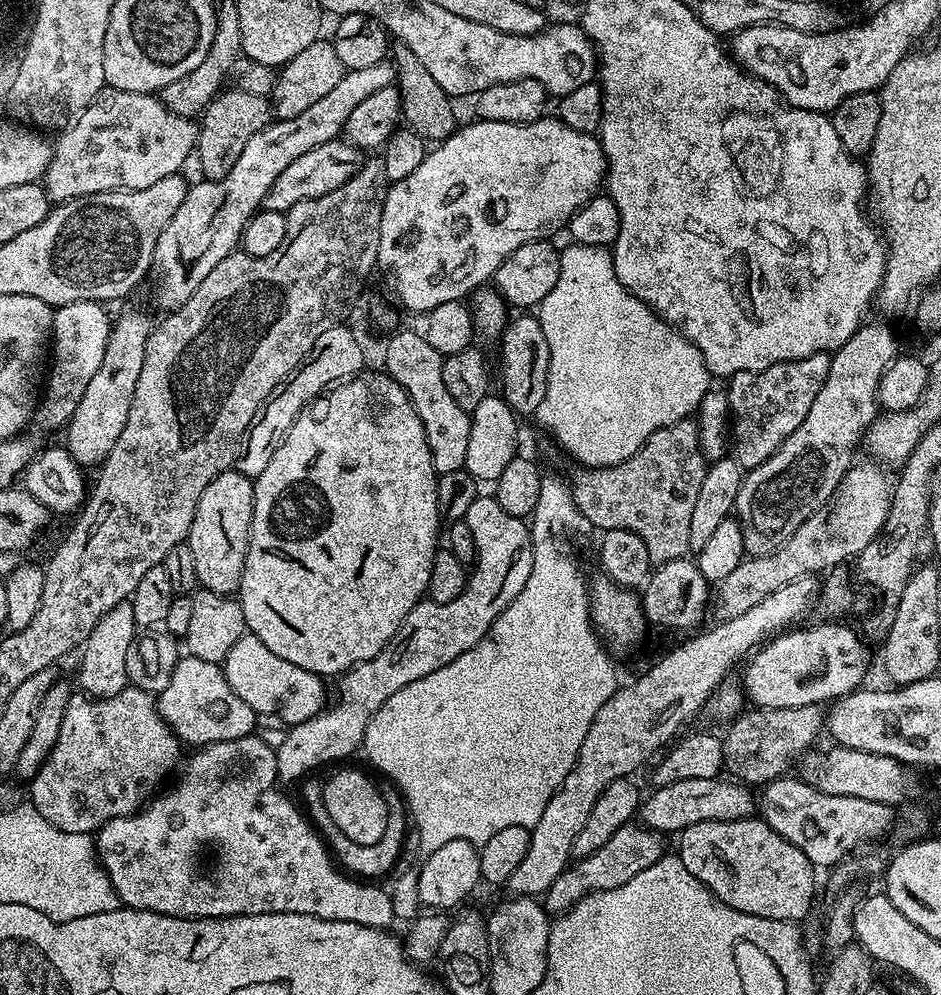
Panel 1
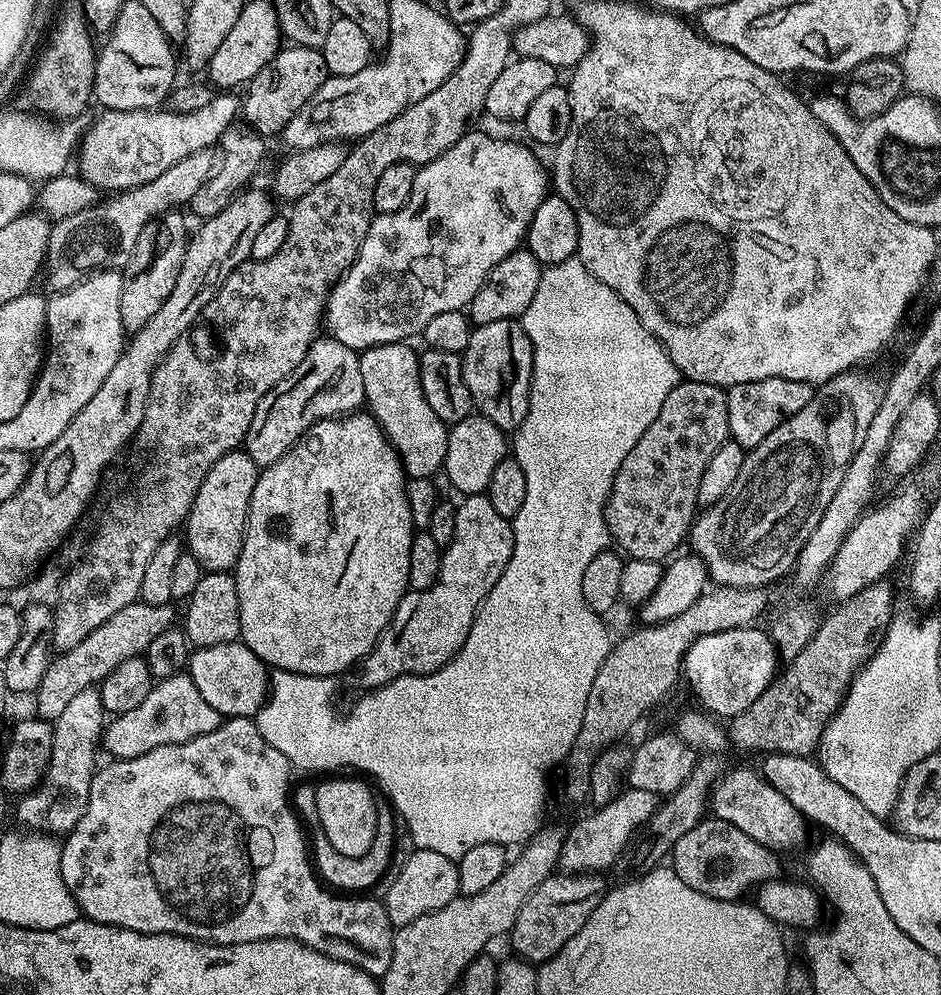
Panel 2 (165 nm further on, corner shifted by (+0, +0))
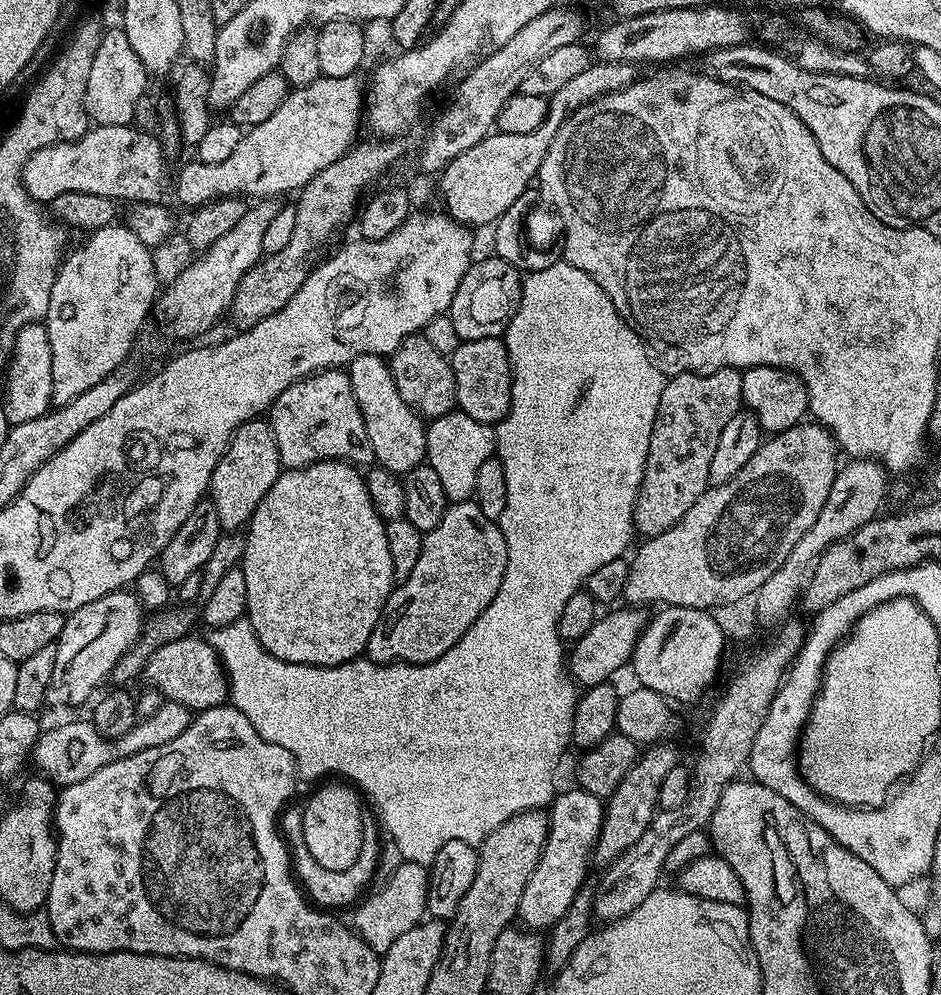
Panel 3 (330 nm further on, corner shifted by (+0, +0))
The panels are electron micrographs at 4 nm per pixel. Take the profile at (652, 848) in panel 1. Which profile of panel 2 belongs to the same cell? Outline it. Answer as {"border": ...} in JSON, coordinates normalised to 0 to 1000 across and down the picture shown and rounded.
{"border":[[[588,878],[580,882],[555,907],[555,915],[550,915],[550,923],[542,938],[544,953],[549,962],[561,966],[566,971],[579,969],[584,963],[623,931],[623,923],[631,919],[642,901],[643,881],[638,878]]]}

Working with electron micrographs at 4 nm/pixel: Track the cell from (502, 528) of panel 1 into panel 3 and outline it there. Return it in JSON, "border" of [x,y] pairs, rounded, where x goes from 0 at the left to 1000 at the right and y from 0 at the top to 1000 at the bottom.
{"border":[[[477,506],[476,512],[470,517],[470,525],[465,525],[465,529],[461,529],[461,533],[450,536],[450,540],[448,557],[444,557],[444,566],[440,568],[440,577],[436,577],[434,583],[422,586],[418,590],[412,599],[412,608],[409,609],[404,624],[400,626],[393,637],[389,659],[390,662],[396,663],[399,667],[456,667],[461,665],[470,657],[474,657],[474,653],[478,653],[478,649],[486,647],[491,641],[491,637],[495,637],[495,633],[499,633],[499,629],[504,629],[508,617],[512,617],[512,613],[516,613],[516,609],[521,609],[521,605],[525,605],[525,597],[529,597],[529,589],[533,589],[533,577],[538,577],[538,541],[533,541],[530,526],[516,521],[516,517],[512,517],[512,513],[506,506]]]}

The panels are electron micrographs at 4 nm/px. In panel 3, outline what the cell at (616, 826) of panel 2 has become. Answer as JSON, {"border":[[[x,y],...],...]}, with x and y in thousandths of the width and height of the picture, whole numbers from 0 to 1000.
{"border":[[[609,790],[605,796],[590,801],[582,816],[582,841],[576,854],[576,862],[572,862],[572,870],[567,870],[567,878],[563,878],[563,886],[559,886],[559,894],[555,894],[555,907],[550,925],[562,935],[581,935],[587,933],[606,915],[606,907],[610,907],[617,892],[622,891],[621,879],[625,876],[625,864],[630,863],[631,853],[642,825],[644,808],[641,803]]]}

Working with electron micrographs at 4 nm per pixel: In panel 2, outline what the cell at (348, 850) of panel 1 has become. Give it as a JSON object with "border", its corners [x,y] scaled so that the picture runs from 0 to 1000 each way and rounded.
{"border":[[[330,787],[328,789],[319,788],[316,792],[313,789],[308,804],[312,809],[316,821],[321,825],[322,831],[325,833],[325,844],[329,849],[329,864],[334,869],[337,881],[350,893],[360,894],[366,898],[387,898],[390,897],[387,896],[390,892],[391,895],[399,893],[400,888],[412,875],[412,869],[417,864],[418,844],[421,841],[417,809],[411,806],[403,809],[400,818],[400,837],[393,854],[389,854],[389,858],[385,858],[380,862],[368,862],[363,858],[359,858],[359,854],[355,854],[355,850],[351,850],[351,846],[346,842],[346,834],[342,834],[342,825],[338,822],[335,791]]]}

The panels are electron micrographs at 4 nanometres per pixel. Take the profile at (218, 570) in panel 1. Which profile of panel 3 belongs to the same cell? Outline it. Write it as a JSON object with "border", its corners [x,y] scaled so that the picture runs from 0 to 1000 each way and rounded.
{"border":[[[284,421],[264,422],[247,437],[242,451],[236,456],[232,468],[227,468],[221,494],[235,532],[255,533],[267,523],[274,505],[291,488],[300,473],[295,448],[291,444],[289,430]]]}

